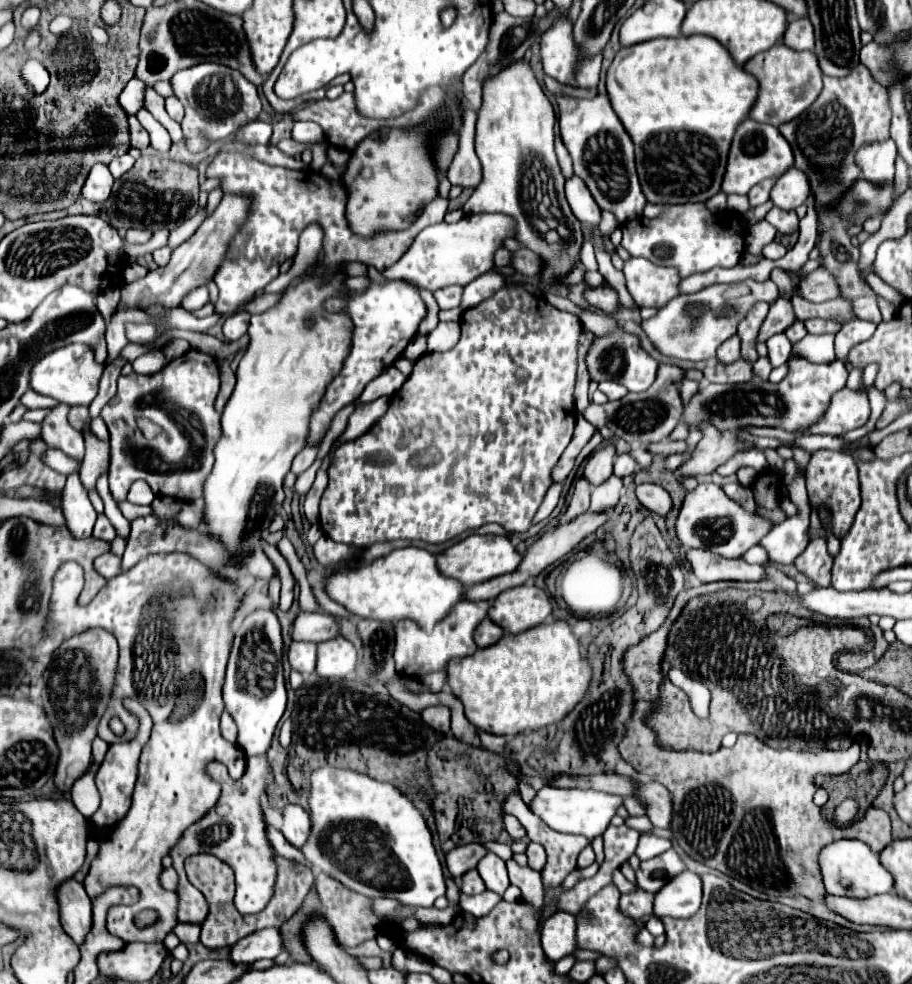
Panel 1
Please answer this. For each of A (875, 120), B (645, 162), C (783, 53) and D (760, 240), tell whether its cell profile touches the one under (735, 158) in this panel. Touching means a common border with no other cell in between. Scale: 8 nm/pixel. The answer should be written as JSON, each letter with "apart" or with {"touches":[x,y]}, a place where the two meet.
{"A":{"touches":[787,143]},"B":{"touches":[729,152]},"C":{"touches":[763,122]},"D":"apart"}

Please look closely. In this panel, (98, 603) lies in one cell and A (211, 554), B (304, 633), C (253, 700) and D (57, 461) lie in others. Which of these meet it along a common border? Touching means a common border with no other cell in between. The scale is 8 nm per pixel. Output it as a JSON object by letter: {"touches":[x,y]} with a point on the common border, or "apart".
{"A":{"touches":[169,552]},"B":"apart","C":{"touches":[225,672]},"D":"apart"}

